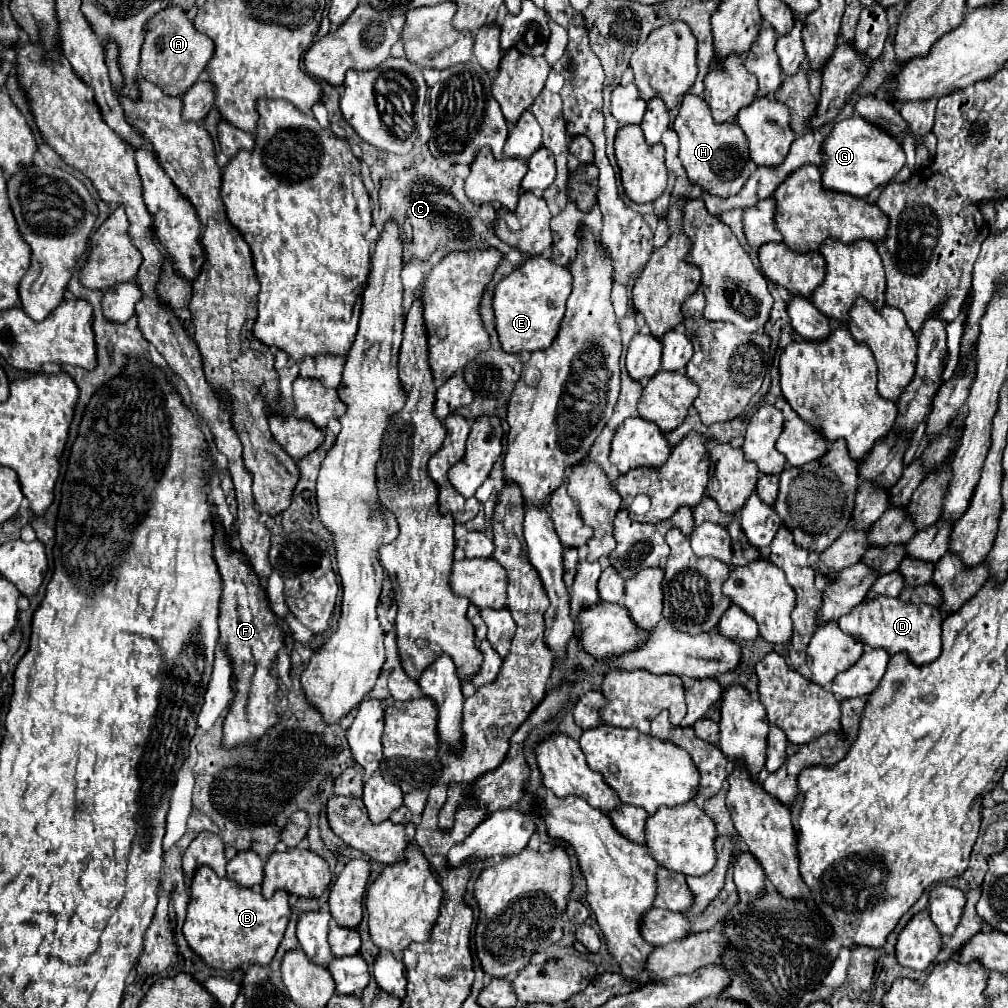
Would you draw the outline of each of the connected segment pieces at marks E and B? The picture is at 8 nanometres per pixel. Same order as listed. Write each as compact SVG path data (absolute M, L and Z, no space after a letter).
M531 256L527 260L523 260L523 264L513 270L511 274L503 276L501 282L495 286L493 292L493 314L495 314L495 330L501 342L501 348L505 352L513 352L519 354L521 350L525 352L535 352L535 350L545 350L549 348L549 344L555 340L561 318L565 314L565 302L569 298L571 292L571 274L565 266L557 266L551 260L545 260L543 256Z
M199 868L189 884L191 898L183 924L189 948L211 968L231 972L251 964L269 964L289 922L289 894L275 892L269 900L261 892L241 888L229 878L219 878L211 868Z

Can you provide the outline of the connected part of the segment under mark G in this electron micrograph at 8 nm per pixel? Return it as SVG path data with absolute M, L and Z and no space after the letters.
M857 114L833 126L829 136L823 140L821 152L823 152L821 184L825 184L825 188L829 190L845 192L859 198L867 198L869 192L875 190L879 184L889 182L905 164L901 144L885 130L873 126L871 122L863 120Z

